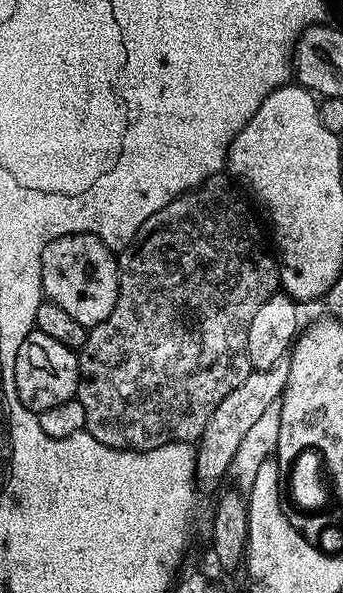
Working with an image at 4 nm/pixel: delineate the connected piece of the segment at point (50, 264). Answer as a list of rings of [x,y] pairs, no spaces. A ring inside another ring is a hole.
[[[68,234],[43,252],[41,289],[50,302],[59,304],[75,321],[92,328],[107,320],[117,303],[118,255],[95,234]]]

